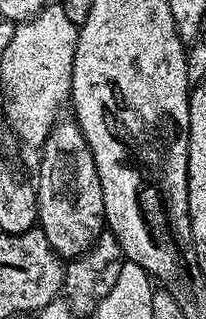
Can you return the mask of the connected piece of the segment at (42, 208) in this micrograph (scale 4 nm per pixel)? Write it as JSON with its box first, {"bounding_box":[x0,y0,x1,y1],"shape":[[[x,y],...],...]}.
{"bounding_box":[35,121,106,261],"shape":[[[58,121],[50,129],[44,146],[39,148],[40,180],[35,180],[36,204],[38,205],[38,230],[46,233],[46,241],[57,251],[60,258],[67,261],[77,259],[106,230],[104,202],[102,201],[102,181],[98,181],[98,165],[94,165],[94,153],[86,145],[86,137],[75,121]]]}

